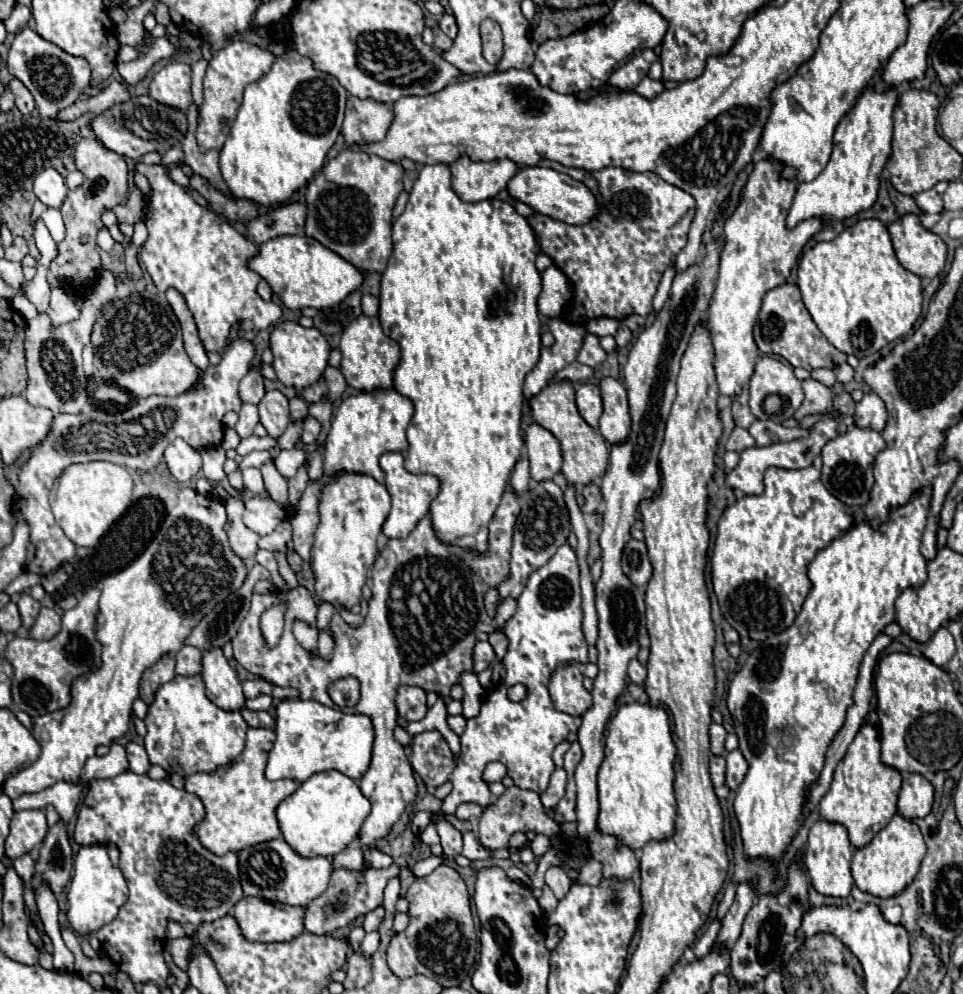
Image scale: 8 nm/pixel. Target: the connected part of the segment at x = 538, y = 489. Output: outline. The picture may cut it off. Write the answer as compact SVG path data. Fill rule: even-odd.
M541 481L533 485L525 497L521 499L521 511L515 523L513 535L513 549L511 549L511 575L507 581L499 585L501 599L505 597L519 597L525 589L525 581L529 573L543 567L555 551L567 543L567 505L563 501L563 491L553 481Z

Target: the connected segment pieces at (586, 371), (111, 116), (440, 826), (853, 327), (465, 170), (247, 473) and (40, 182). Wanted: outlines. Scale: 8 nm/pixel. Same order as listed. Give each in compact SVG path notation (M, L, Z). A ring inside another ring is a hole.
M573 361L571 365L567 365L565 369L561 369L557 373L557 379L569 379L569 381L575 383L575 381L587 381L591 375L593 375L593 369L591 367L583 365L579 361Z
M131 95L129 101L117 103L111 109L95 115L89 121L89 127L97 141L103 143L109 151L137 161L149 151L163 153L169 147L179 145L187 133L187 115L153 101L149 95Z
M433 817L433 821L437 823L437 831L439 831L439 837L441 837L443 855L449 857L449 859L455 859L457 855L461 855L461 849L463 849L461 833L449 821L445 821L445 819Z
M859 219L857 223L841 231L833 241L815 243L809 251L805 251L797 269L797 285L801 289L807 311L811 313L815 325L827 337L827 341L845 355L855 355L857 359L867 357L883 349L891 341L907 335L921 315L921 279L897 261L891 235L885 223L881 223L879 219Z
M461 155L455 163L449 165L451 169L451 187L463 201L485 201L493 199L513 173L517 173L517 165L509 159L497 161L473 161L467 155Z
M249 467L249 469L243 469L243 483L245 487L257 495L257 497L269 497L267 495L267 489L263 485L263 477L261 477L261 471L255 469L255 467Z
M45 169L33 185L33 191L41 203L47 207L59 207L67 195L67 185L55 169Z

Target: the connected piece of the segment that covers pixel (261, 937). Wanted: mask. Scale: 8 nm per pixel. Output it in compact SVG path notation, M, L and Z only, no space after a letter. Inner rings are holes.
M243 897L233 907L233 917L247 941L291 941L305 931L303 907L269 903L261 897Z

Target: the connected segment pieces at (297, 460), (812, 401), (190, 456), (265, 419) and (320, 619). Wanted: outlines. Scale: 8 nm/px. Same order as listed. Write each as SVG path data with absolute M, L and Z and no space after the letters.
M297 449L292 450L282 450L277 457L275 457L275 467L277 471L283 475L283 477L293 477L297 473L297 469L301 465L305 465L305 453L303 451L297 451Z
M805 379L803 381L803 391L805 391L805 399L801 403L801 407L797 409L797 419L805 417L805 415L815 415L815 413L825 413L831 409L833 403L833 391L829 387L825 387L823 383L815 381L815 379Z
M179 437L173 443L169 443L169 447L165 449L165 461L171 475L181 483L191 481L201 469L199 451L195 451L191 445L187 445Z
M273 389L273 391L265 393L265 397L261 399L261 403L257 407L259 407L261 423L267 429L269 437L273 437L273 439L281 437L283 431L287 429L287 425L289 425L287 397L281 391Z
M319 605L319 611L317 611L317 629L319 631L329 631L331 633L329 621L331 621L333 613L335 613L333 605Z

